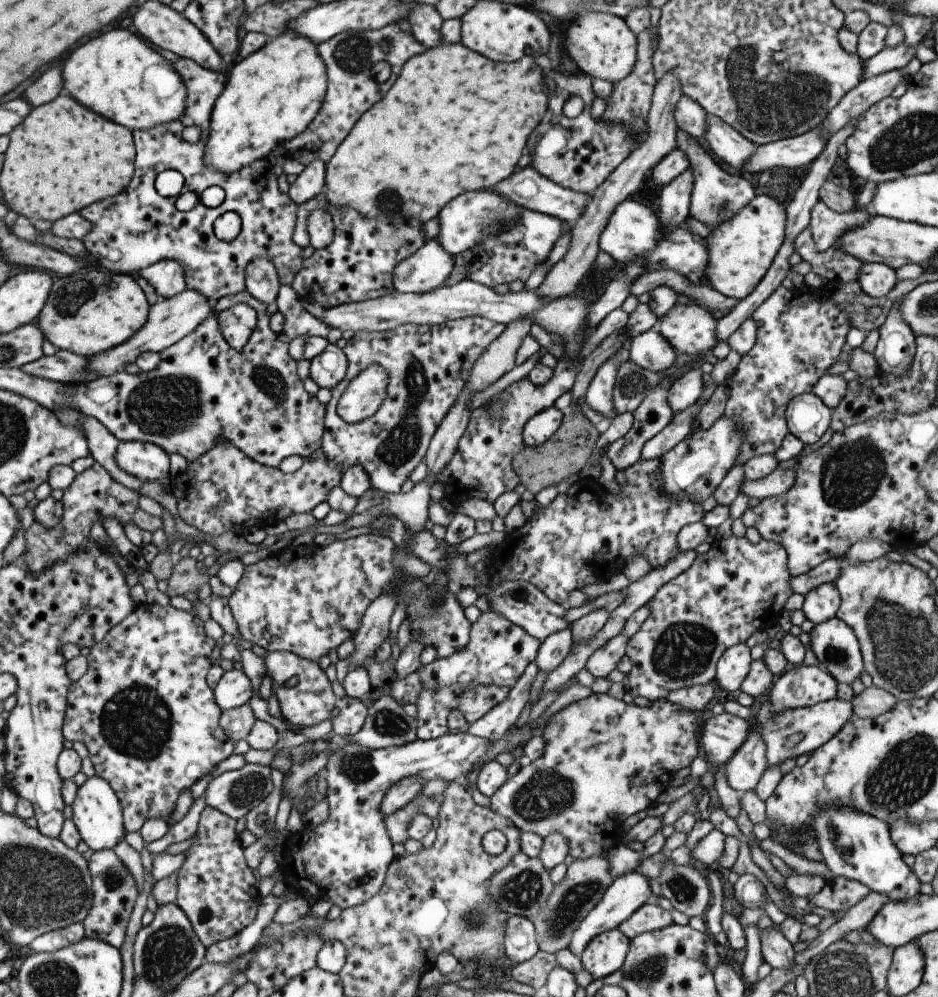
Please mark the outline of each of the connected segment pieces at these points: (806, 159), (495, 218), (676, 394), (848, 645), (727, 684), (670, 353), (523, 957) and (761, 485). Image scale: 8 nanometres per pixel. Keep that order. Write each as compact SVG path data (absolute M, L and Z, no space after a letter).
M815 127L794 137L759 145L740 170L754 173L770 168L807 166L823 150L827 141L828 134L824 134L821 127Z
M491 190L458 194L436 214L438 234L433 240L436 240L447 254L456 255L479 244L487 235L496 235L501 229L508 229L518 221L520 208Z
M700 367L691 368L669 386L667 402L673 413L681 412L699 398L705 386L701 382L701 374Z
M836 616L815 623L808 632L809 648L836 682L851 683L864 668L854 632Z
M745 644L733 645L717 659L714 670L714 680L719 688L733 692L737 690L747 672L749 672L751 658L749 648Z
M651 328L632 338L628 350L628 360L643 370L661 373L676 359L673 347Z
M513 915L505 921L504 956L513 963L529 960L538 952L535 928L531 920Z
M775 467L767 476L757 480L743 479L738 492L748 498L761 500L786 491L794 481L794 470L779 470Z

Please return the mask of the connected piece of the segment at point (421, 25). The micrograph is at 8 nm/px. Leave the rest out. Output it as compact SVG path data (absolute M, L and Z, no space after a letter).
M413 4L406 19L411 26L411 34L419 44L426 49L441 45L440 26L443 20L433 6Z

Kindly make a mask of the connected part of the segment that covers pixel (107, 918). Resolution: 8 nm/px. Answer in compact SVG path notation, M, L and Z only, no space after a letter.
M113 850L93 851L88 861L88 876L91 877L91 908L82 920L84 936L103 940L119 948L123 942L129 914L137 898L137 887L126 866L115 856Z

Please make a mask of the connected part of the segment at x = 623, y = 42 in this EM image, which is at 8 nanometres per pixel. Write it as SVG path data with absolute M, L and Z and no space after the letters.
M584 12L567 22L565 52L581 73L611 83L625 78L636 61L636 36L625 21L609 13Z

